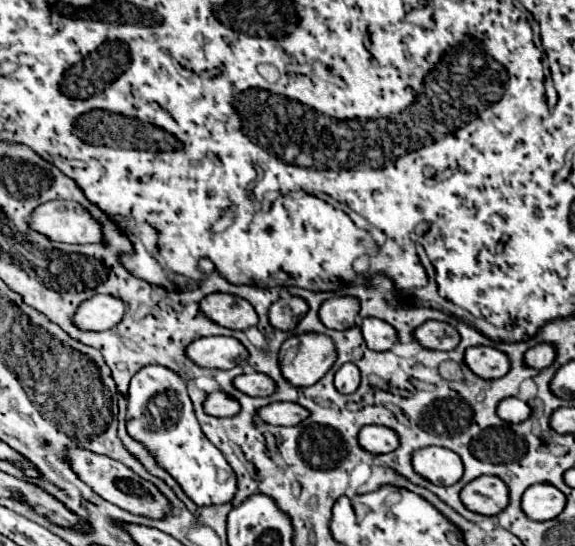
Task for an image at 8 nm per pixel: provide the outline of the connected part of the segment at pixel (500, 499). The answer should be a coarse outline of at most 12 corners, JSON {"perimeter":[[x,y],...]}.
{"perimeter":[[483,475],[461,489],[471,511],[497,515],[509,505],[509,487]]}

